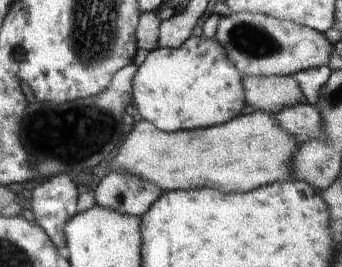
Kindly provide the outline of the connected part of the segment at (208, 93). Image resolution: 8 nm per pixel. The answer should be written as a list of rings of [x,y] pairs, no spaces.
[[[190,36],[180,47],[158,47],[147,53],[132,78],[138,119],[153,123],[163,132],[225,124],[239,116],[247,104],[243,75],[229,62],[224,47],[214,37]]]

